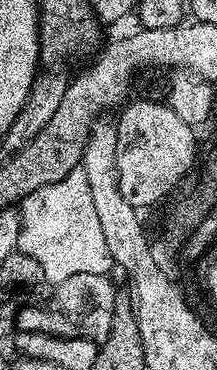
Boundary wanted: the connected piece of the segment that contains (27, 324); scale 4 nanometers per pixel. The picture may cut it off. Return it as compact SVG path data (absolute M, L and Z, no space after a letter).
M78 273L68 277L68 280L58 283L54 289L56 303L64 311L24 307L17 315L16 329L21 334L32 332L65 339L80 336L99 345L106 343L108 333L111 332L114 305L118 300L118 293L110 278L107 274L96 273Z

